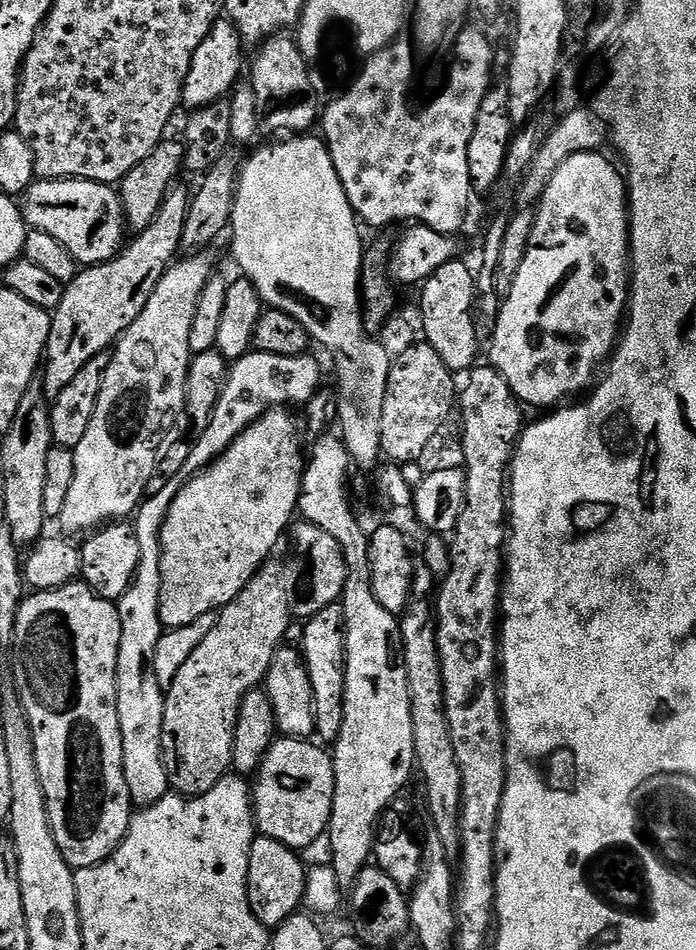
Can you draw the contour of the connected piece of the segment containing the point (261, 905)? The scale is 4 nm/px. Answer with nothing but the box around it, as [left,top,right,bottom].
[248,835,309,930]

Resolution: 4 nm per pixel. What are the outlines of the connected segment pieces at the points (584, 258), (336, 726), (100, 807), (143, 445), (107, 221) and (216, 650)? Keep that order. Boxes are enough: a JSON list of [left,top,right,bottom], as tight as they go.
[[490,154,630,410],[302,603,344,746],[12,582,134,870],[58,254,214,534],[22,179,125,266],[162,566,294,796]]

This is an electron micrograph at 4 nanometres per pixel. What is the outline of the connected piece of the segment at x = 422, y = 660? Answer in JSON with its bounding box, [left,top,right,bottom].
[400,566,462,849]

